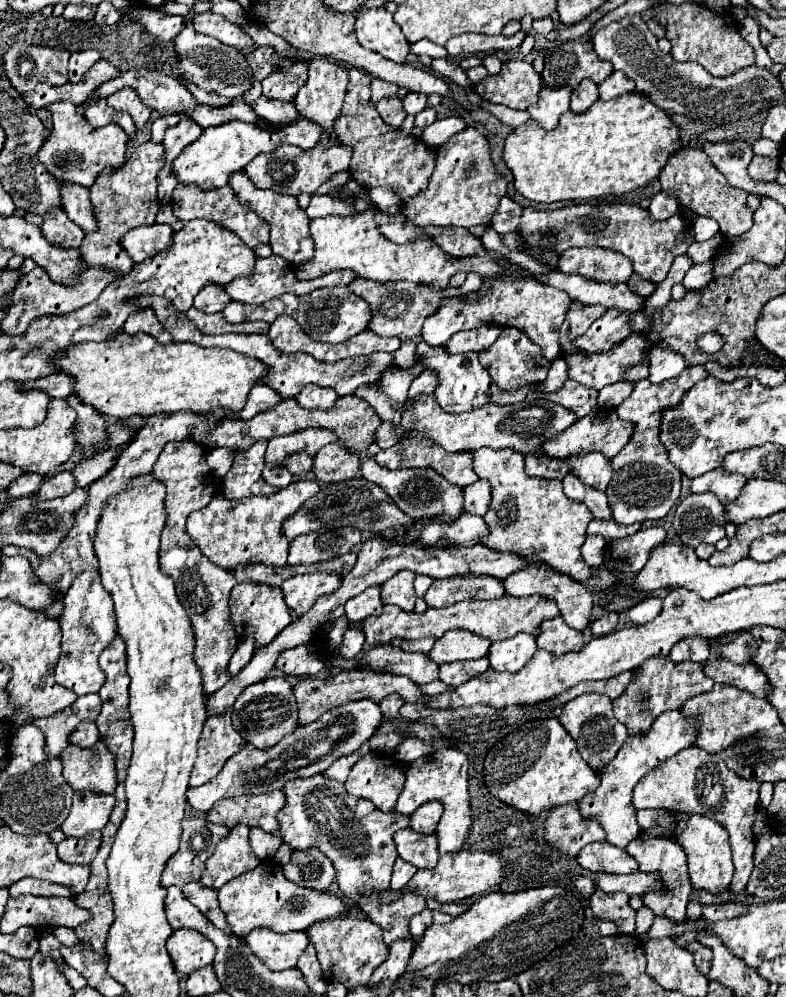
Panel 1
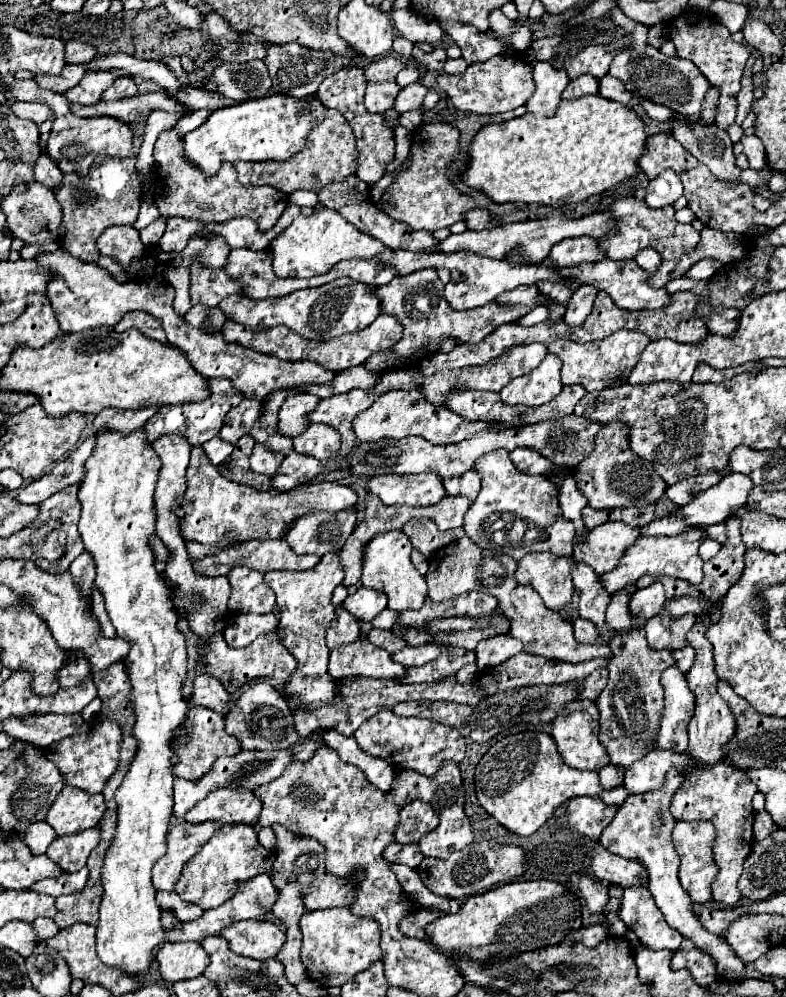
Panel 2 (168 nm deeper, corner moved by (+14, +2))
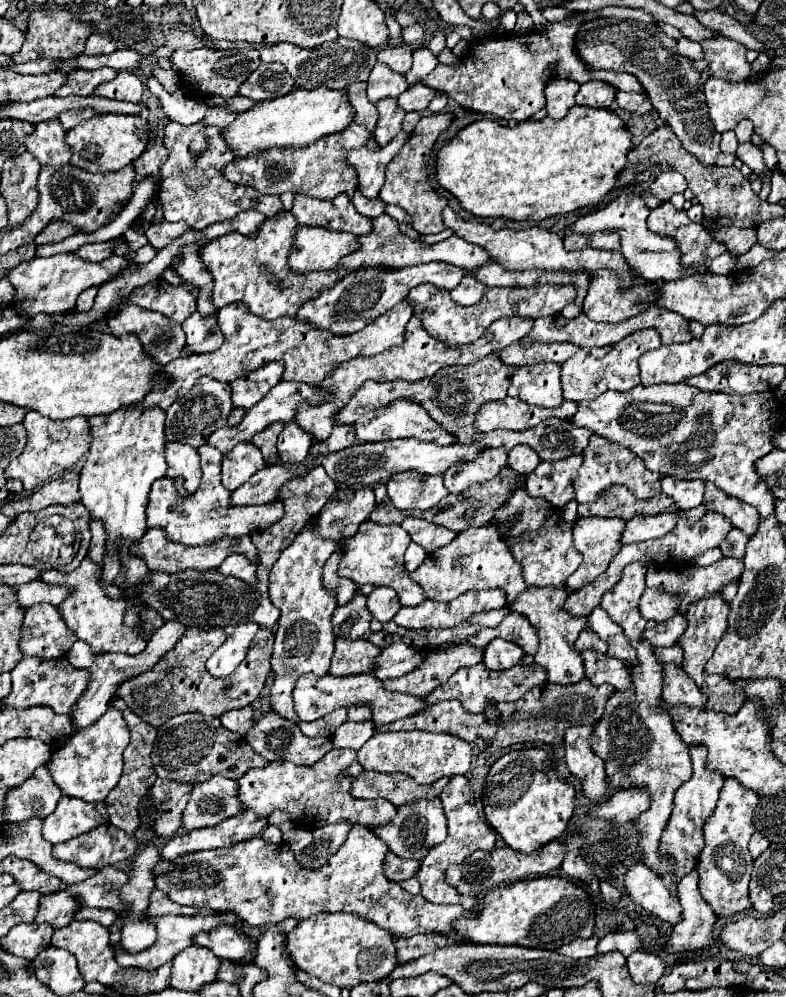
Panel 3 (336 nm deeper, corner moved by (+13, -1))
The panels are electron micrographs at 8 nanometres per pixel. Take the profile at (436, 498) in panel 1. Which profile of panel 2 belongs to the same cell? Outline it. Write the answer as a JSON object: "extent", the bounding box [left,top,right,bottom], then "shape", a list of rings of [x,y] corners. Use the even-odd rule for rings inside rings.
{"extent":[369,472,445,506],"shape":[[[435,472],[425,474],[385,474],[369,480],[369,492],[379,496],[383,504],[407,504],[429,506],[437,504],[445,496],[441,478]]]}

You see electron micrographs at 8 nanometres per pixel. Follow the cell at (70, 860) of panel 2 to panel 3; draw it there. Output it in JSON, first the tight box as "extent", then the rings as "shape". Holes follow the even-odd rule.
{"extent":[52,823,138,869],"shape":[[[104,823],[86,835],[78,835],[78,839],[54,845],[52,855],[84,869],[102,869],[132,857],[136,849],[138,841],[134,837],[122,835],[122,831],[118,831],[114,825]]]}

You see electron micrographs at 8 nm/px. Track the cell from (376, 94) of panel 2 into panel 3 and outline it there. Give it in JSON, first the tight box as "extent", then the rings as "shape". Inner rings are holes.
{"extent":[368,63,408,103],"shape":[[[376,63],[370,77],[368,77],[368,99],[370,103],[378,103],[386,97],[398,99],[400,93],[408,89],[404,75],[390,71],[388,67],[382,67],[382,63]]]}

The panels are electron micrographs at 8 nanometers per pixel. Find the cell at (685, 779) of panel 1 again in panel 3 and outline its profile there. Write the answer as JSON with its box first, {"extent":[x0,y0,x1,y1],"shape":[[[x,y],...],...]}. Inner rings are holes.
{"extent":[698,777,760,915],"shape":[[[726,777],[720,791],[718,805],[714,813],[704,821],[704,849],[698,859],[698,889],[702,897],[710,903],[716,915],[736,915],[750,907],[748,881],[752,871],[752,855],[748,851],[748,841],[754,833],[754,813],[760,797],[738,783],[738,779]]]}

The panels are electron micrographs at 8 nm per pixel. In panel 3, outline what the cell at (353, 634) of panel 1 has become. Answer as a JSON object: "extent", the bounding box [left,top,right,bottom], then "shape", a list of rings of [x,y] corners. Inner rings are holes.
{"extent":[332,591,372,639],"shape":[[[360,591],[346,605],[336,607],[332,615],[332,627],[336,637],[344,639],[362,639],[370,629],[372,615],[366,611],[366,595]]]}

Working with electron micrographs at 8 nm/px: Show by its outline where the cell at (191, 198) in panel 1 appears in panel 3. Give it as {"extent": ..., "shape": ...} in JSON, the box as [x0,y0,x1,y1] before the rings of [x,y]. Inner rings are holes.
{"extent":[156,123,284,229],"shape":[[[168,123],[166,125],[162,145],[168,149],[168,157],[160,165],[162,183],[156,193],[156,201],[162,205],[166,221],[186,221],[192,229],[204,229],[212,223],[234,219],[236,215],[250,209],[258,209],[268,219],[284,211],[278,195],[262,195],[254,187],[236,185],[226,179],[224,167],[234,159],[234,155],[226,151],[226,143],[222,143],[220,131],[222,129],[218,127],[212,127],[212,131],[206,131],[202,123],[194,123],[194,125]],[[196,133],[204,133],[208,137],[208,147],[200,155],[192,155],[190,151],[192,135]]]}

